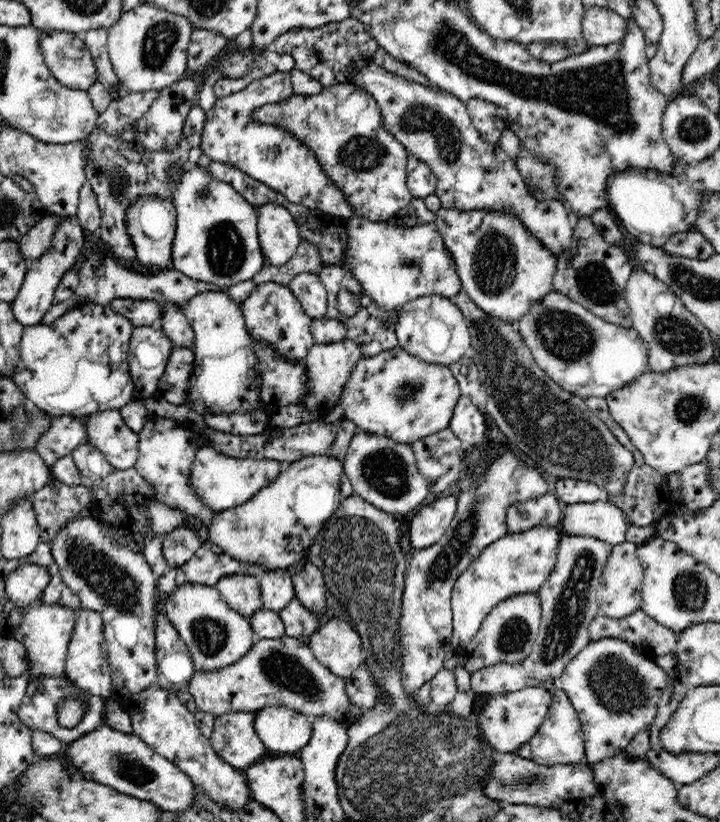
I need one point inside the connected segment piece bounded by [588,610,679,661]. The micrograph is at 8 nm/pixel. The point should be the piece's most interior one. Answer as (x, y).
(653, 640)

